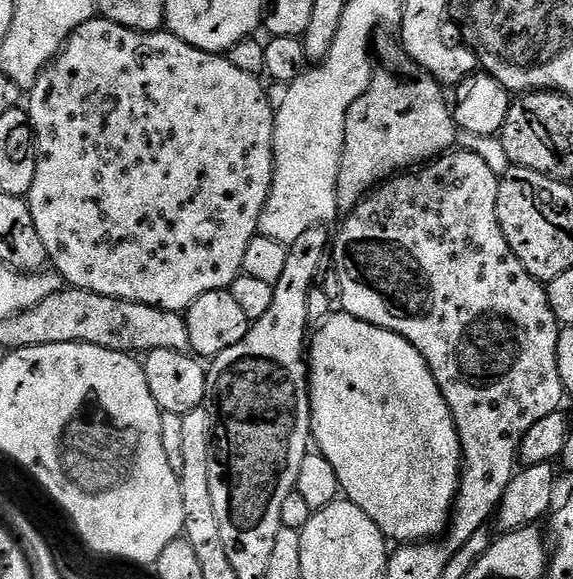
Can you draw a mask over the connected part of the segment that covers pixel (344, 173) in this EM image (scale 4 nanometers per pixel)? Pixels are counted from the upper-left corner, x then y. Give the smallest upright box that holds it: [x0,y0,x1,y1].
[338,33,457,216]

